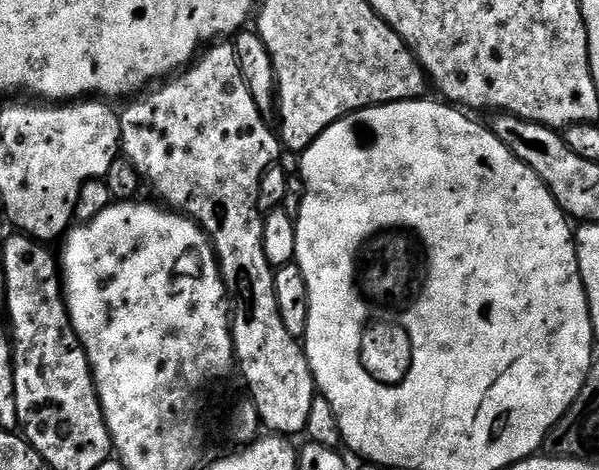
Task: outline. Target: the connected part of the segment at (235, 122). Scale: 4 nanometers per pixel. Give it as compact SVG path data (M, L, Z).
M217 41L212 44L208 48L209 51L200 56L194 62L192 65L184 68L180 73L172 76L168 81L162 82L160 86L158 86L156 89L158 91L153 91L150 90L148 93L142 94L140 97L134 98L132 100L133 103L130 105L129 108L126 109L126 111L122 110L120 112L121 116L121 151L123 152L124 158L129 159L131 165L134 166L138 174L140 175L140 178L144 180L144 182L147 184L147 182L150 183L151 186L153 186L153 191L155 194L158 195L156 198L160 200L162 204L168 205L174 212L180 213L182 215L187 215L189 216L190 219L193 220L193 222L198 223L198 225L201 226L205 230L205 234L209 236L209 239L211 242L213 242L213 249L217 253L217 264L221 266L221 276L223 277L223 281L225 282L225 289L226 292L230 296L237 295L237 303L235 299L235 306L232 308L231 311L231 326L233 328L233 345L235 348L235 363L236 366L239 368L239 375L241 371L241 375L243 378L245 378L245 383L247 386L249 386L249 395L248 398L253 402L255 405L255 409L257 410L257 416L261 418L262 424L267 428L268 426L270 427L271 430L270 432L276 433L278 436L281 437L294 437L293 435L301 435L302 432L304 432L305 426L307 425L307 419L311 417L311 405L313 404L314 401L317 400L319 397L319 392L318 392L318 387L316 381L313 379L313 373L311 371L311 365L308 364L308 357L305 355L305 348L302 346L302 344L296 339L295 337L291 337L291 333L287 333L286 327L283 325L283 317L279 317L279 301L275 297L275 281L273 280L273 276L275 274L275 268L273 268L272 265L267 261L267 253L263 253L263 225L265 224L265 220L263 218L263 213L259 209L259 185L263 181L263 177L267 172L269 171L269 168L274 166L278 162L277 159L280 157L280 155L283 155L283 148L281 146L281 140L279 138L278 132L276 130L273 131L271 128L268 127L267 124L265 124L265 119L263 116L261 116L261 111L259 108L257 108L257 99L255 96L253 96L253 91L251 88L249 88L249 83L247 80L245 80L245 75L243 72L241 72L241 59L239 56L237 56L237 51L235 48L232 47L231 44L232 42L229 41Z

